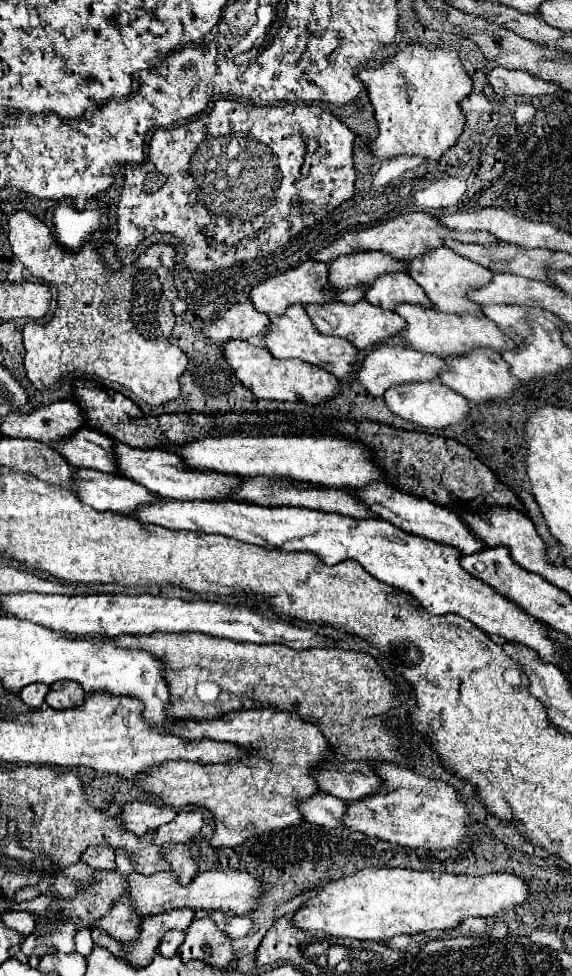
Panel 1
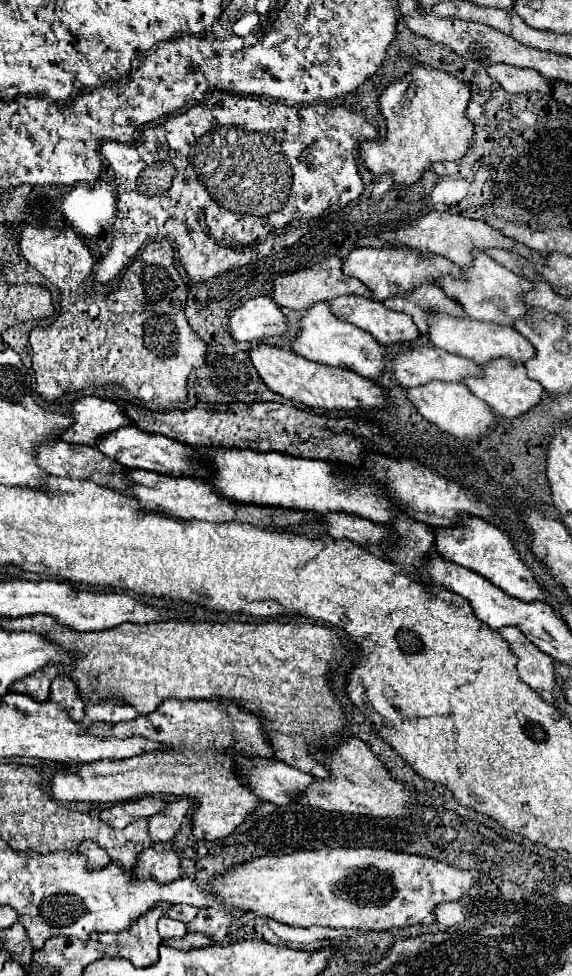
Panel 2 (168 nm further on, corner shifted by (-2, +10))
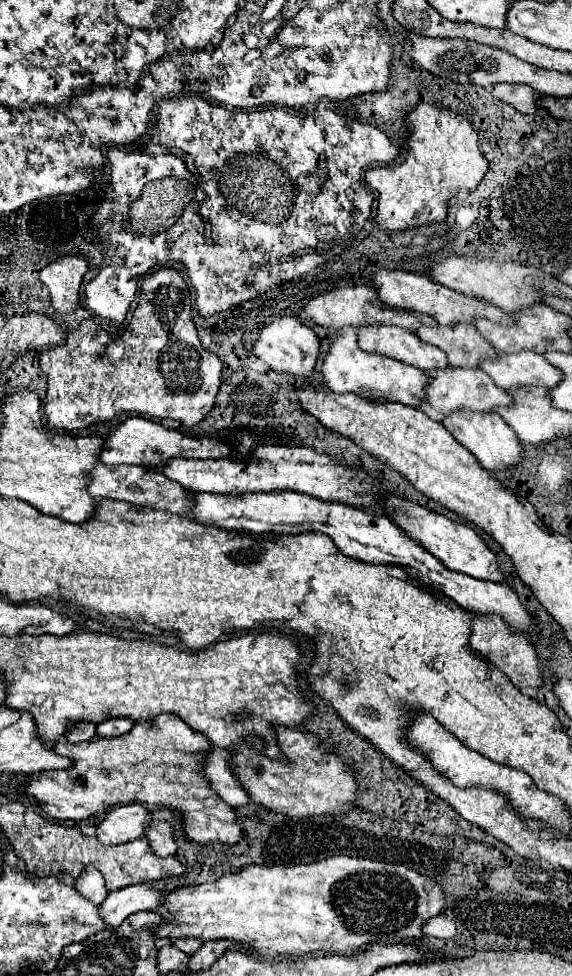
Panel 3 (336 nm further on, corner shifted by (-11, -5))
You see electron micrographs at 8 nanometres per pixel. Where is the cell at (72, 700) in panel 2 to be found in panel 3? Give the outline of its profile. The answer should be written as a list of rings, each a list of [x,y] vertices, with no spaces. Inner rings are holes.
[[[78,722],[78,724],[74,724],[68,730],[66,740],[76,744],[76,742],[86,742],[86,740],[90,740],[94,736],[96,736],[96,724],[92,724],[92,722]]]

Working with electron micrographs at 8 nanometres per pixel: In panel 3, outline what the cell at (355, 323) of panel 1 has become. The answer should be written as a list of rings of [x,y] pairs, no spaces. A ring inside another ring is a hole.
[[[360,326],[358,344],[366,352],[390,356],[398,362],[418,366],[420,370],[438,370],[450,366],[440,348],[424,344],[414,332],[398,326]]]

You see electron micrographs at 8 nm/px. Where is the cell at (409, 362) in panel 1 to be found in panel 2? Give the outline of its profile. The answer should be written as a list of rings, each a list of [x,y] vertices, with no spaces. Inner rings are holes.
[[[415,347],[415,349],[407,349],[399,355],[393,357],[391,361],[393,365],[393,377],[401,387],[415,387],[415,385],[423,385],[429,381],[463,381],[467,375],[479,375],[481,367],[465,357],[447,353],[443,349],[435,349],[435,347]]]

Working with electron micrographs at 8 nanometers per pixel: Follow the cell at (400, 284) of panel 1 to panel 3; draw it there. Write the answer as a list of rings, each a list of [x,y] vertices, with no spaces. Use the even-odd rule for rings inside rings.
[[[458,324],[450,328],[418,328],[416,336],[426,344],[434,344],[444,350],[448,354],[450,366],[456,368],[480,368],[482,360],[498,356],[472,324]]]

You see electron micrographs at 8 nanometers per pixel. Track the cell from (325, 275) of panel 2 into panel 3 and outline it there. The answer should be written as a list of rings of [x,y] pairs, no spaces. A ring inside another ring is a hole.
[[[342,286],[336,288],[334,292],[316,296],[314,300],[310,300],[304,308],[304,312],[308,314],[308,318],[322,326],[322,328],[344,328],[344,326],[370,326],[370,324],[388,324],[388,326],[400,326],[406,328],[410,332],[416,332],[418,326],[438,326],[438,322],[432,316],[426,314],[418,314],[418,312],[410,312],[410,310],[398,310],[398,308],[390,308],[388,304],[382,304],[382,300],[378,298],[378,292],[374,292],[374,286]]]

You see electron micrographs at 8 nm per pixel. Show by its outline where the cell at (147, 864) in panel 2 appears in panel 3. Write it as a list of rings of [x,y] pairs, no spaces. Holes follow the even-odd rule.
[[[134,884],[122,890],[110,892],[106,900],[100,904],[102,920],[110,924],[110,928],[118,928],[130,914],[140,910],[154,910],[162,900],[162,892],[150,884]]]

